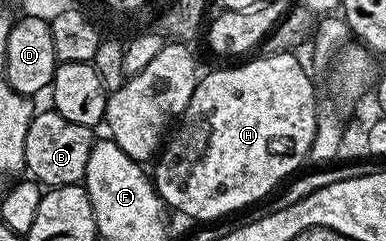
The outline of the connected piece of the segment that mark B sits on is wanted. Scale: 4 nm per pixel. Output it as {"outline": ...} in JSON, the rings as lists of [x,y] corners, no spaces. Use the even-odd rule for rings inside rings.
{"outline":[[[55,111],[37,112],[26,131],[24,168],[31,180],[44,187],[79,185],[86,175],[86,159],[94,144],[93,130],[82,123],[70,123]]]}

